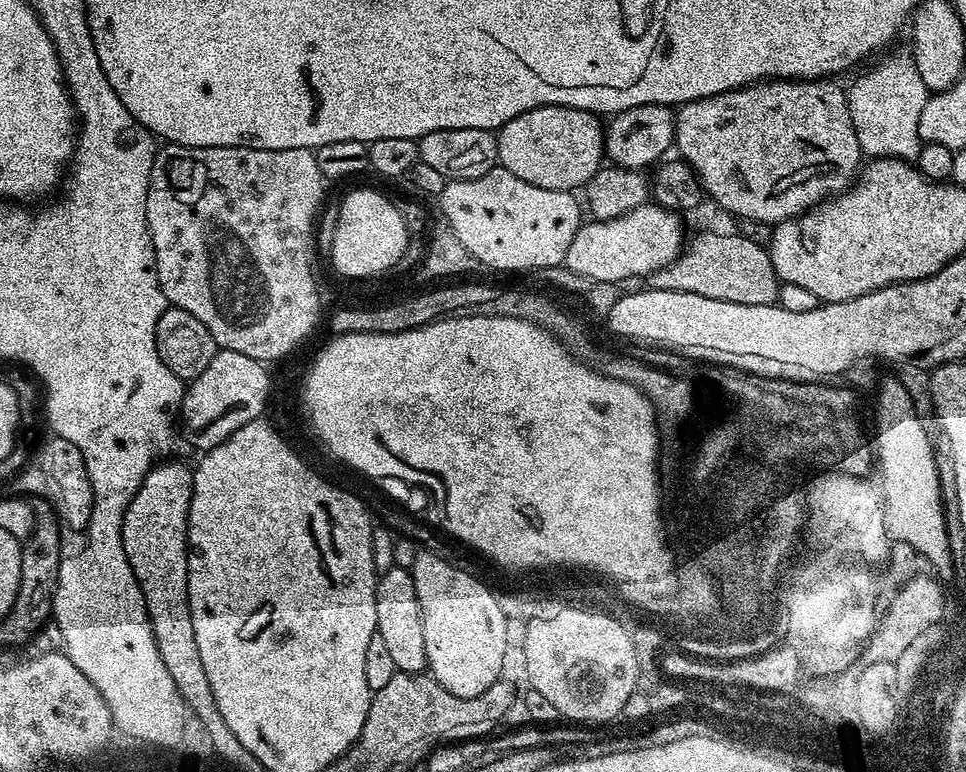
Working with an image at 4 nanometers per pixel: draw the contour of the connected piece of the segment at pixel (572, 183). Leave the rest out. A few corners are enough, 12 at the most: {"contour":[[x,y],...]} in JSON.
{"contour":[[570,106],[495,133],[499,167],[542,190],[583,189],[605,125]]}

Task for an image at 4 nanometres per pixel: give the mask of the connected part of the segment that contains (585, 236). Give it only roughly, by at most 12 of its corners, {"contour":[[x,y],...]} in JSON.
{"contour":[[649,202],[581,223],[563,265],[598,282],[647,278],[686,243]]}

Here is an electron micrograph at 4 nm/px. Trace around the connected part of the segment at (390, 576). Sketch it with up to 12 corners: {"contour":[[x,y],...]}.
{"contour":[[406,568],[379,573],[376,634],[397,672],[428,667]]}

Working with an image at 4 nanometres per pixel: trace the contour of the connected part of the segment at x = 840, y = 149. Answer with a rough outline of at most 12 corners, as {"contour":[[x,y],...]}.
{"contour":[[832,78],[680,104],[707,199],[775,226],[852,187]]}

